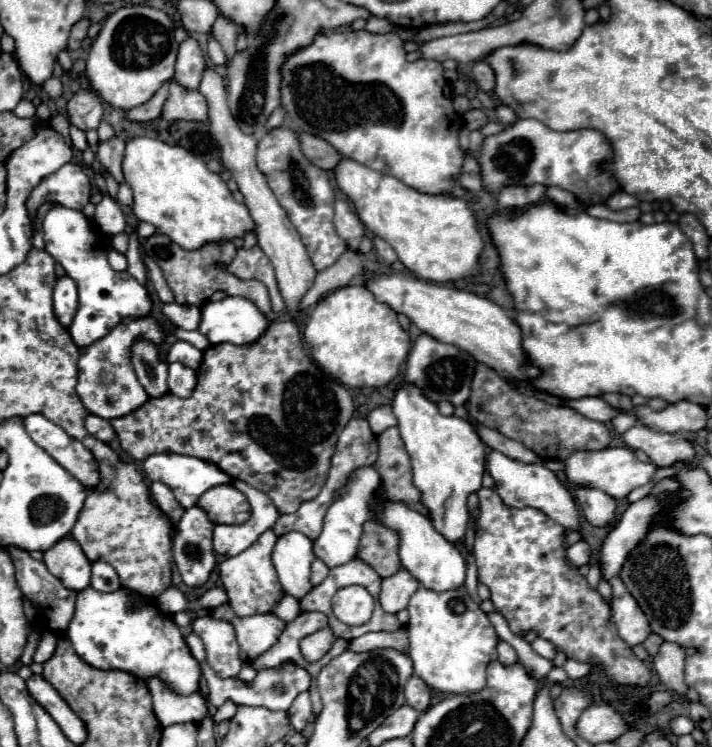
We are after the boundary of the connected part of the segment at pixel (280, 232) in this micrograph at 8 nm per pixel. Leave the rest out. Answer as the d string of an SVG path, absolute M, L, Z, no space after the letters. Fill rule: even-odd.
M207 69L203 73L199 91L207 97L209 103L209 123L211 123L211 135L213 139L219 143L221 147L221 163L231 171L231 177L237 181L239 191L245 197L245 205L249 209L249 215L255 221L255 235L257 235L257 245L263 249L263 253L271 259L275 273L277 273L277 283L281 289L281 295L287 303L287 311L291 315L301 315L301 311L297 309L301 297L307 293L307 289L313 285L313 279L317 275L317 271L313 269L313 263L307 255L307 249L297 233L297 229L293 227L293 223L289 221L285 209L279 205L277 197L273 195L273 191L269 189L265 175L257 169L255 165L255 151L257 151L257 141L253 135L245 135L241 133L241 129L237 127L229 107L227 107L227 93L225 93L225 85L223 79L213 71Z

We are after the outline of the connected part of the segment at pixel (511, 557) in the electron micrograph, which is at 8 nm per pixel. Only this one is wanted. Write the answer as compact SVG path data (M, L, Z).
M481 487L477 495L479 495L479 515L475 519L473 553L479 567L479 581L489 587L491 601L497 607L497 613L501 613L507 619L511 631L523 635L529 629L537 629L539 637L553 641L555 647L559 651L565 651L567 657L575 657L585 663L603 665L607 677L613 679L615 683L645 685L651 673L643 665L643 661L633 655L631 647L619 639L617 629L609 621L611 619L609 603L605 603L601 595L587 585L585 577L581 577L577 569L571 569L567 565L567 557L563 549L563 541L565 541L563 527L537 509L529 509L529 507L513 509L503 505L495 489Z

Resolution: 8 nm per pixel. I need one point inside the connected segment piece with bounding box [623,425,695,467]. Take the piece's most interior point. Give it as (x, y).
(663, 449)

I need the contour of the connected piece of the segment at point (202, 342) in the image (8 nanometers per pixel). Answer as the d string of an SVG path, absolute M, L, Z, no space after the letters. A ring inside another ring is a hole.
M177 329L177 331L175 331L175 337L177 337L177 339L183 339L183 341L189 341L191 345L195 345L195 347L197 347L197 349L201 349L201 351L203 351L203 349L207 349L207 347L211 345L211 343L209 343L209 339L207 339L201 331L197 331L197 329L195 329L195 331Z

